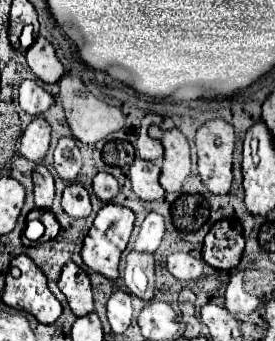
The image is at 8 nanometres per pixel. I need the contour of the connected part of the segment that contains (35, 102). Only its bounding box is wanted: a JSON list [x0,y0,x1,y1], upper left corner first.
[18,81,52,115]

